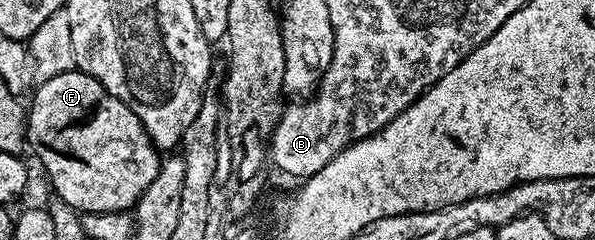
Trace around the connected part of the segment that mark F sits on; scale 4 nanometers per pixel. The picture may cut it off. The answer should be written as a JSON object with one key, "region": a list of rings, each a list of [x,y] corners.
{"region":[[[72,71],[53,75],[53,79],[38,86],[31,109],[26,114],[26,140],[35,148],[47,177],[51,180],[54,196],[69,203],[80,213],[101,211],[127,211],[138,201],[139,196],[157,179],[161,164],[160,150],[155,148],[143,124],[121,99],[109,95],[97,79],[87,73]]]}

